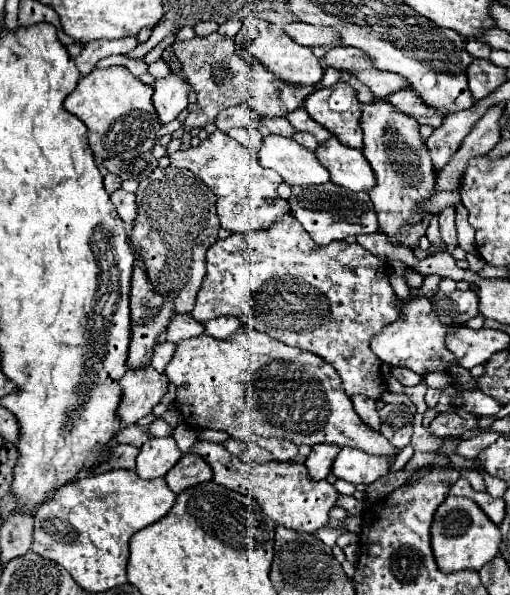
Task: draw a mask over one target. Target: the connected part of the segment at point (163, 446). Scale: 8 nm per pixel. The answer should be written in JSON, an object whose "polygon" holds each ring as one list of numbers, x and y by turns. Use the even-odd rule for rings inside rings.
{"polygon":[[172,436,148,438,136,458,136,472,144,480,154,480,164,476,180,458,182,458,182,452,178,450,176,440]]}

